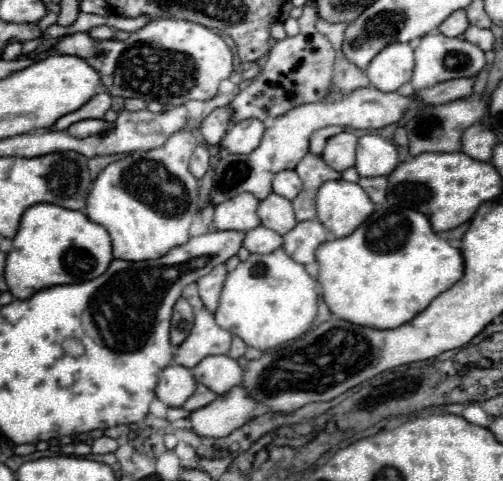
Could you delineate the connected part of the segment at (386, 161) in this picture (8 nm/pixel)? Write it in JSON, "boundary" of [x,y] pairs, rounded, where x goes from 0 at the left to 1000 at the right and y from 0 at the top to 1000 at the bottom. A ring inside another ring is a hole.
{"boundary":[[[728,279],[712,291],[708,353],[716,366],[771,366],[791,345],[791,312],[779,291]]]}

